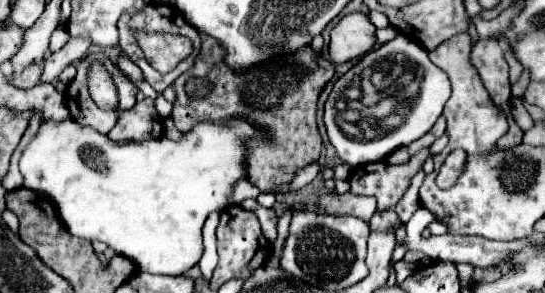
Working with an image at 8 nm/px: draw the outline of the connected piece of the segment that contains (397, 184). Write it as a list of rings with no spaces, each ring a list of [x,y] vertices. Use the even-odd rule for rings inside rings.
[[[419,149],[407,163],[389,165],[385,161],[367,163],[353,169],[349,179],[351,193],[355,195],[375,195],[377,197],[377,211],[394,208],[399,199],[405,195],[413,175],[421,171],[423,163],[431,157],[431,149]],[[379,189],[389,189],[379,195]]]

